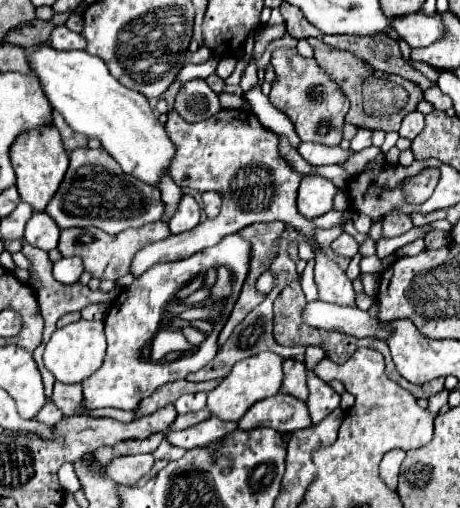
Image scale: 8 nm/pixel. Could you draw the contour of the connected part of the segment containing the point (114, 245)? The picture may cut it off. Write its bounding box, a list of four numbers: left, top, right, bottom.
[58,220,170,280]

